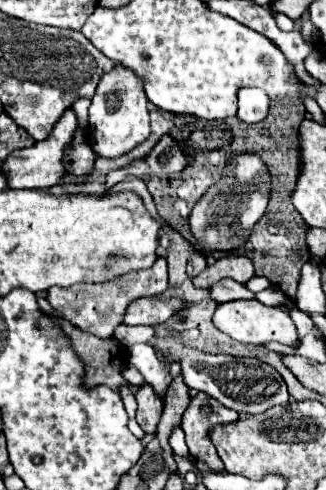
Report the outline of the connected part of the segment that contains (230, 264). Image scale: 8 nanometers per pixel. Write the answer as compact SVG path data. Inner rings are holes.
M227 256L209 264L201 274L193 278L193 284L197 288L209 288L217 280L223 280L223 278L231 278L239 284L245 284L253 276L255 276L253 262L247 256Z

